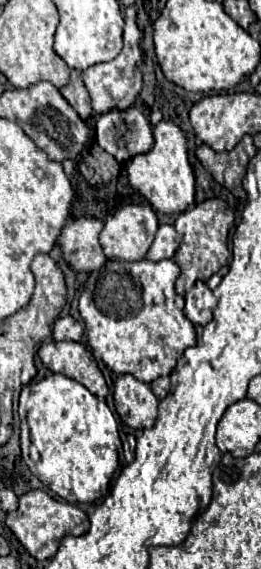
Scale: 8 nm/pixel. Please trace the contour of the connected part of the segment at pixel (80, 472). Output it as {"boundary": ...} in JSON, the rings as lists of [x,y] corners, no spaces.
{"boundary":[[[48,375],[44,377],[42,381],[38,383],[28,383],[22,387],[22,393],[20,393],[20,407],[18,407],[18,415],[20,415],[20,448],[21,458],[24,459],[24,463],[28,465],[28,469],[50,489],[54,491],[56,495],[60,495],[62,499],[66,499],[68,503],[90,503],[90,501],[96,501],[100,497],[106,497],[108,491],[110,491],[110,485],[112,485],[112,479],[114,479],[116,471],[120,470],[119,456],[117,440],[120,439],[119,435],[119,423],[115,416],[112,415],[112,411],[108,409],[106,403],[102,403],[98,397],[94,397],[84,385],[80,385],[78,381],[74,379],[68,379],[64,375]]]}

